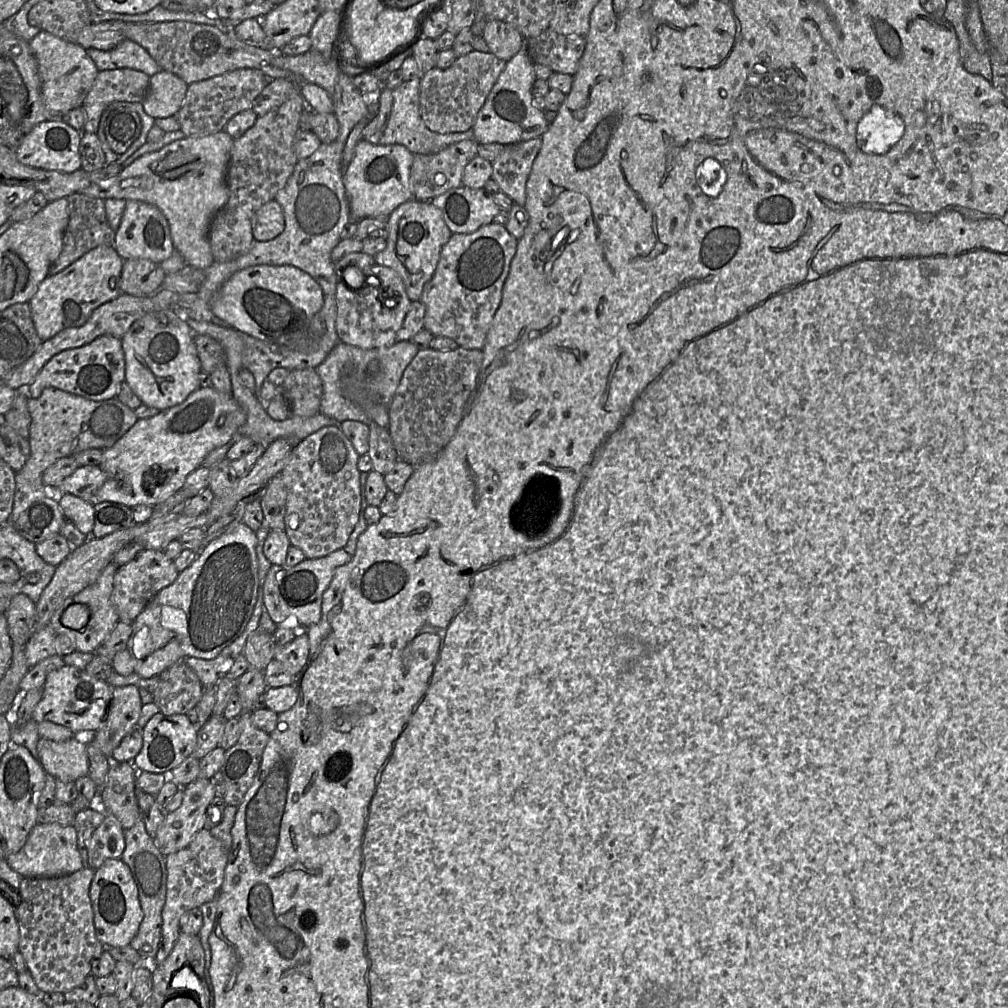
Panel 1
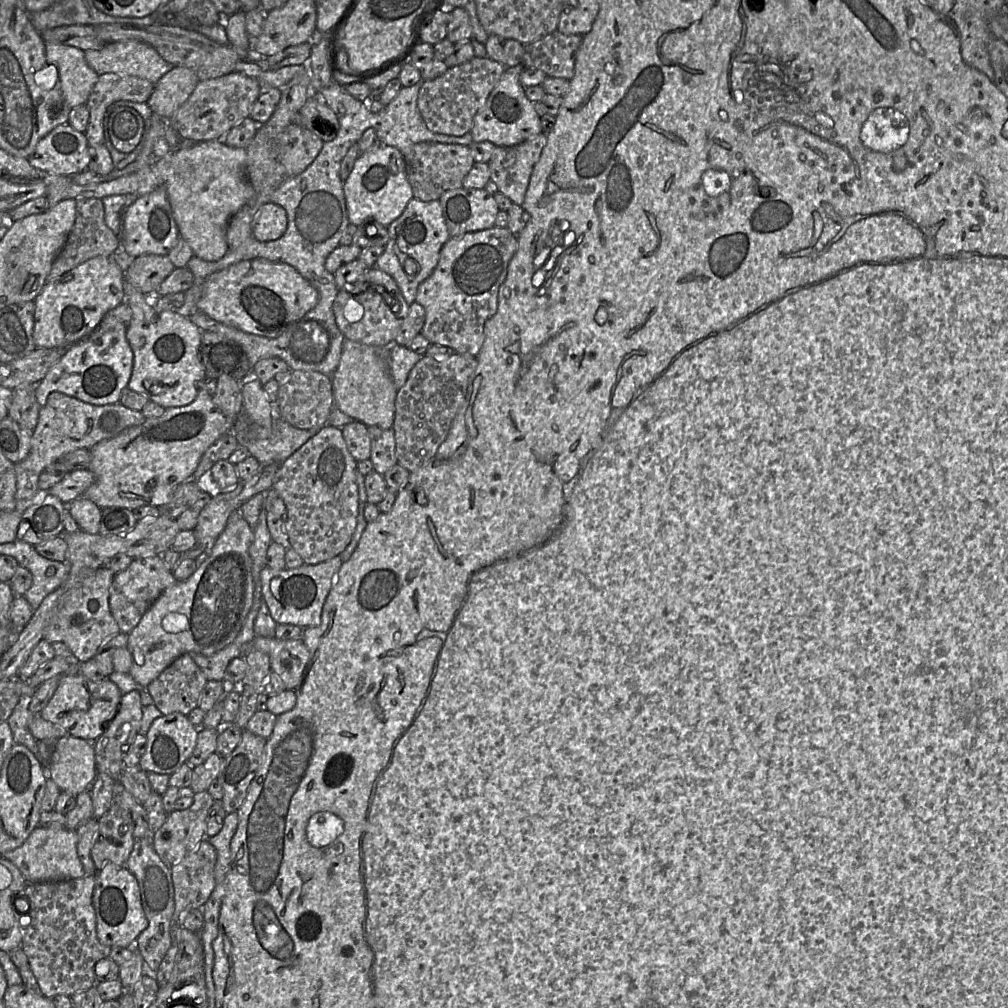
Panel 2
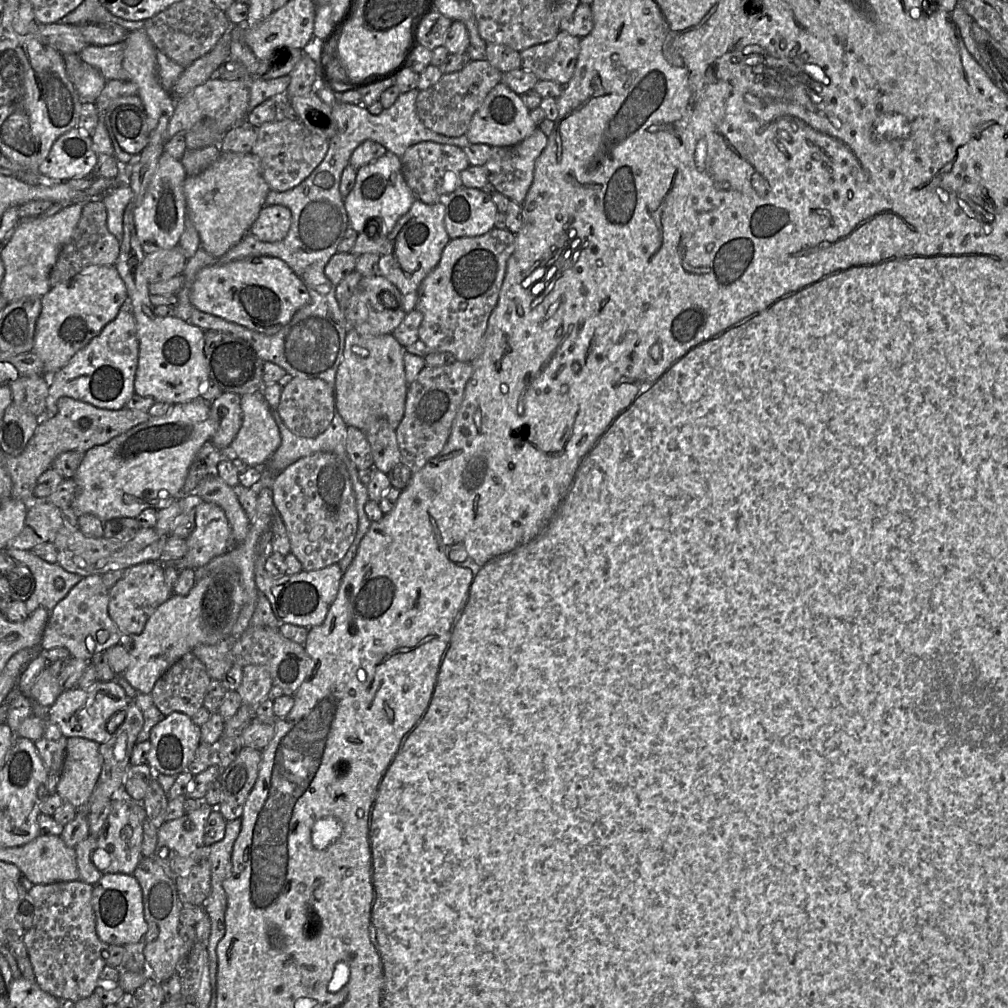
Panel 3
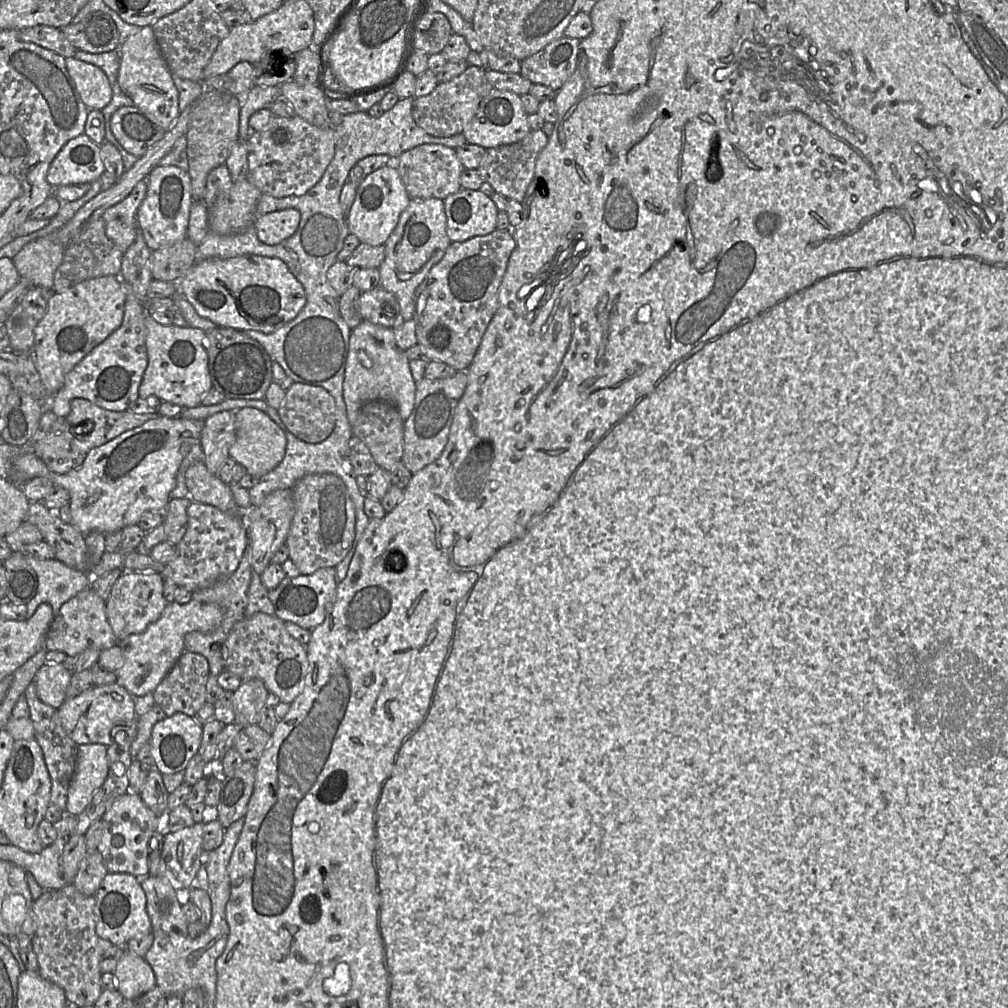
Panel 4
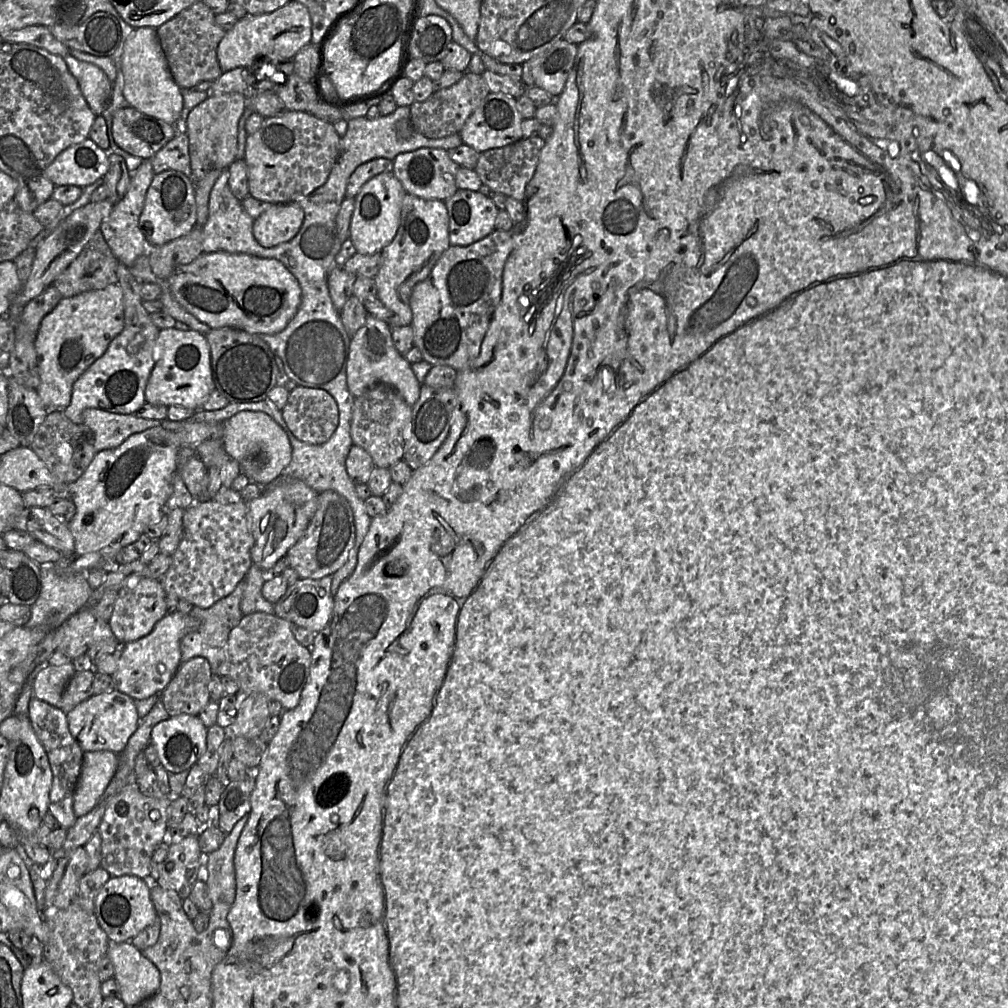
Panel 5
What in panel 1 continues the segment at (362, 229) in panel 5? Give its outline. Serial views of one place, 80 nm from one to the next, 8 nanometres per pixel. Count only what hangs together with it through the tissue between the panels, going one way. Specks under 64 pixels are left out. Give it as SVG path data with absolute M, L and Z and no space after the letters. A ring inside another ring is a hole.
M362 139L356 145L353 159L343 175L352 220L389 217L399 205L413 199L411 191L413 158L414 154L400 144L373 144Z

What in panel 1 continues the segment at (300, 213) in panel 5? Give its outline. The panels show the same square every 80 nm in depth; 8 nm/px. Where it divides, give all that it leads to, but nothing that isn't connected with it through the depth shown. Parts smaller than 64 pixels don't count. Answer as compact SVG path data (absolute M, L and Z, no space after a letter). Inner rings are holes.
M272 200L265 203L256 213L253 237L256 241L269 241L285 229L285 217L281 205Z

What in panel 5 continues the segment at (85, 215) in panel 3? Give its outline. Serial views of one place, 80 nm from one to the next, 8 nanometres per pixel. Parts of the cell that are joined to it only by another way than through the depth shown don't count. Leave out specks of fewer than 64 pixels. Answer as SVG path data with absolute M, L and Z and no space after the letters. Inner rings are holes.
M98 230L52 285L65 298L103 289L117 283L118 263L102 232Z

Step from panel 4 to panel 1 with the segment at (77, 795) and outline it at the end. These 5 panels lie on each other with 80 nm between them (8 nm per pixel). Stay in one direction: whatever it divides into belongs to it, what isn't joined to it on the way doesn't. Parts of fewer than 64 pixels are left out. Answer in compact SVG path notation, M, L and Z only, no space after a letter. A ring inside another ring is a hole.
M83 735L58 742L40 738L37 744L39 761L46 773L55 779L76 782L77 779L89 775L89 759L87 745Z

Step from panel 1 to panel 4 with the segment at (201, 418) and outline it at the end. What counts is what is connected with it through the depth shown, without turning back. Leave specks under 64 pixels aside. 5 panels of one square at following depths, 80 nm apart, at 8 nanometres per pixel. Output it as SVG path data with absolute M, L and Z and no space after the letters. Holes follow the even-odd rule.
M159 416L142 426L124 432L112 441L89 451L83 464L67 474L56 474L32 451L19 455L13 462L13 477L19 484L36 477L49 478L55 486L69 492L72 525L83 535L98 531L103 534L115 532L137 524L147 511L165 512L170 501L170 493L176 486L176 477L182 460L195 444L200 444L200 437L205 421L190 420L180 417Z

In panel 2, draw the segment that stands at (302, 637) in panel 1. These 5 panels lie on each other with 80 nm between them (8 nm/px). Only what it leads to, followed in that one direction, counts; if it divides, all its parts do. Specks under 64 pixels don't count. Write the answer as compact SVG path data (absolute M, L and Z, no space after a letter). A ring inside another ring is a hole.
M255 636L249 646L269 656L271 669L280 676L286 689L295 690L300 685L309 662L309 650L303 639L279 640Z

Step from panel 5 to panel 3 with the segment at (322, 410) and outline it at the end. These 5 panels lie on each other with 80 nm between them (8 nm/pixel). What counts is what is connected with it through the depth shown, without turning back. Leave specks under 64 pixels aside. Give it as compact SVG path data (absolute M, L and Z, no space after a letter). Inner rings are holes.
M290 377L282 386L277 412L284 424L296 435L315 438L330 425L335 414L334 390L321 379Z

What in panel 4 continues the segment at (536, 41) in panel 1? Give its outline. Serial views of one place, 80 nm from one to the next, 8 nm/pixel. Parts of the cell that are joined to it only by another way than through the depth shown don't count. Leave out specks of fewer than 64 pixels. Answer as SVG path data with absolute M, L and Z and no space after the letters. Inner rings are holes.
M563 36L552 41L537 53L521 61L520 74L534 84L542 84L558 91L576 69L580 40Z

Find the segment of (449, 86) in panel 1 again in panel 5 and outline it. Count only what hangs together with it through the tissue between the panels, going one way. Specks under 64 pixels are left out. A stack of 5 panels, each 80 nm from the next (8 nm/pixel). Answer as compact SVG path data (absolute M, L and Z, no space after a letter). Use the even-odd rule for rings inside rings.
M466 71L456 84L434 91L423 102L413 102L410 106L410 122L415 131L430 139L440 139L459 133L467 119L489 93L482 75Z

